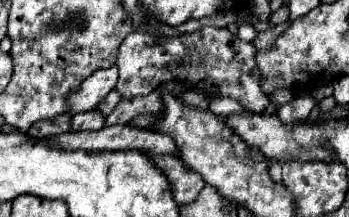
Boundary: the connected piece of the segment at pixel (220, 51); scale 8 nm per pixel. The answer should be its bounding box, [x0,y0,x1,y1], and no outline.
[116,27,270,113]

